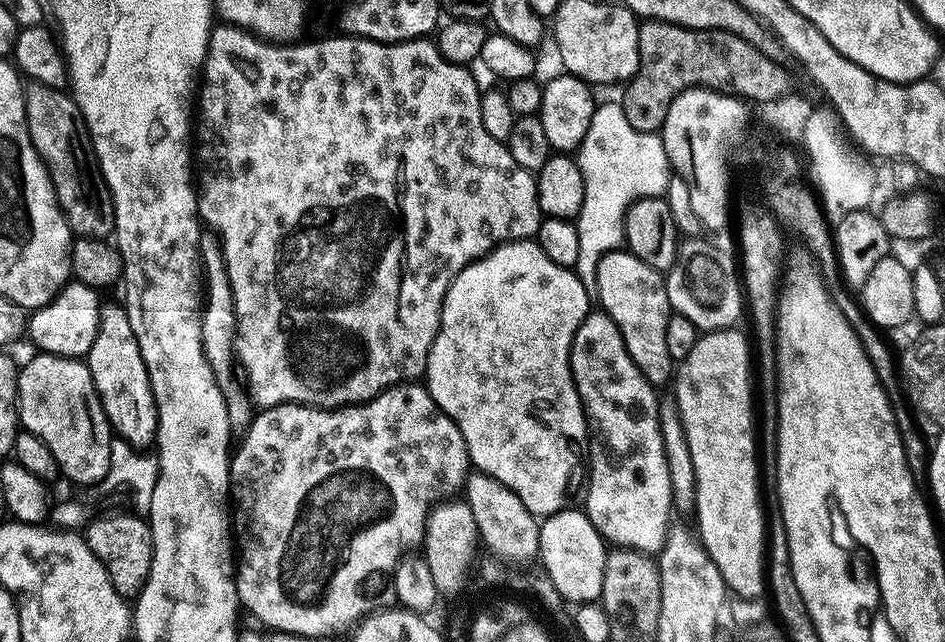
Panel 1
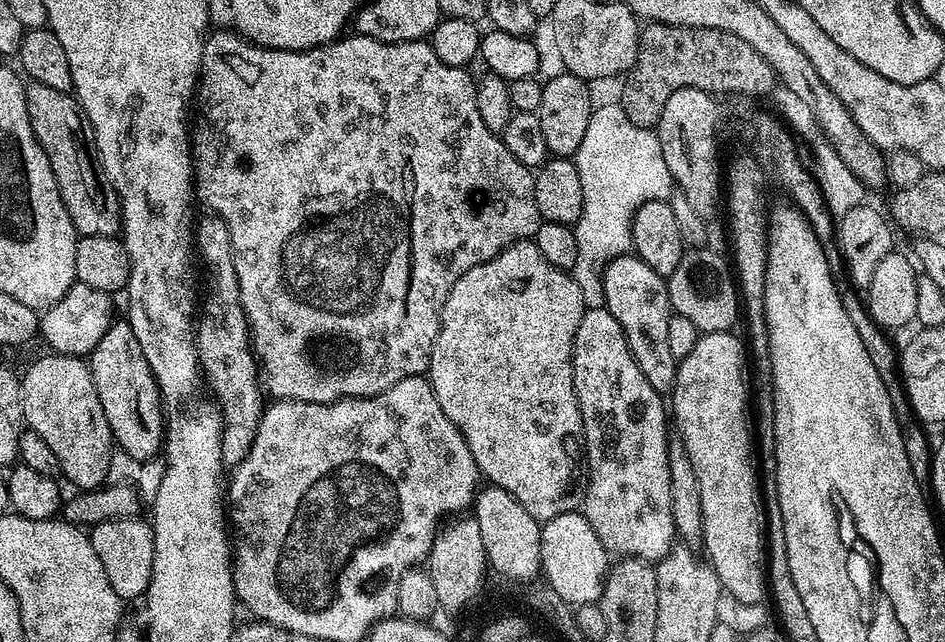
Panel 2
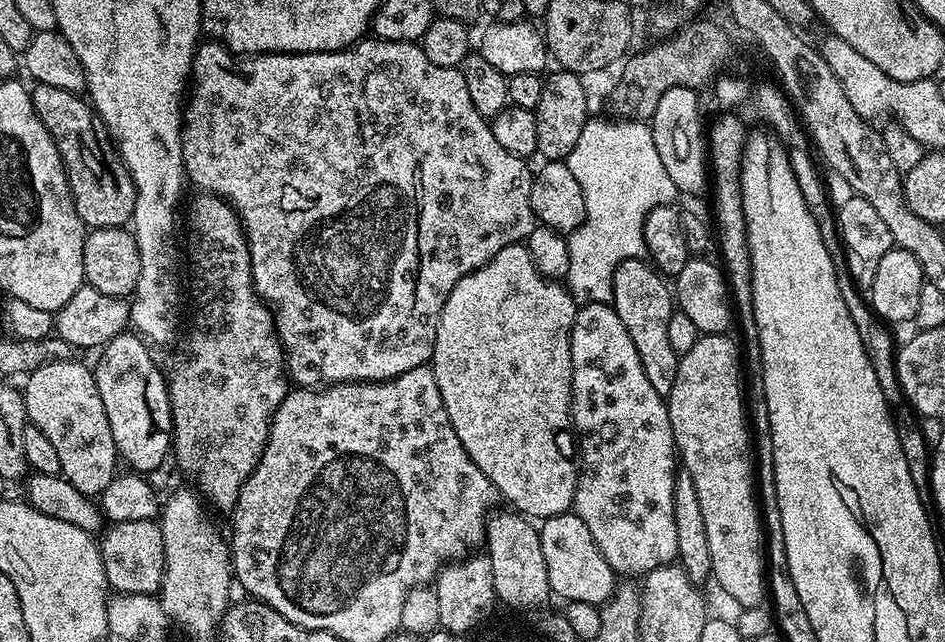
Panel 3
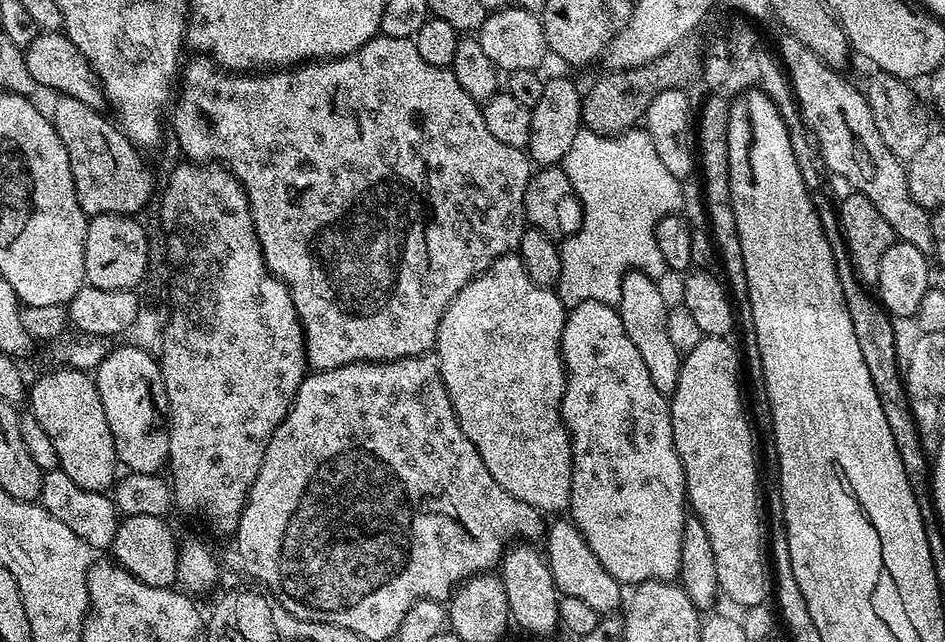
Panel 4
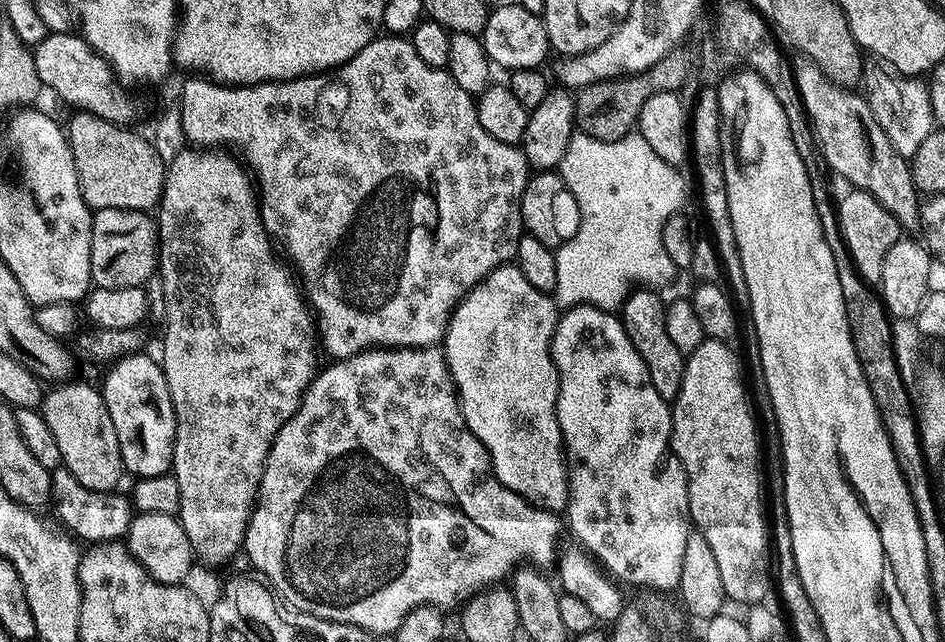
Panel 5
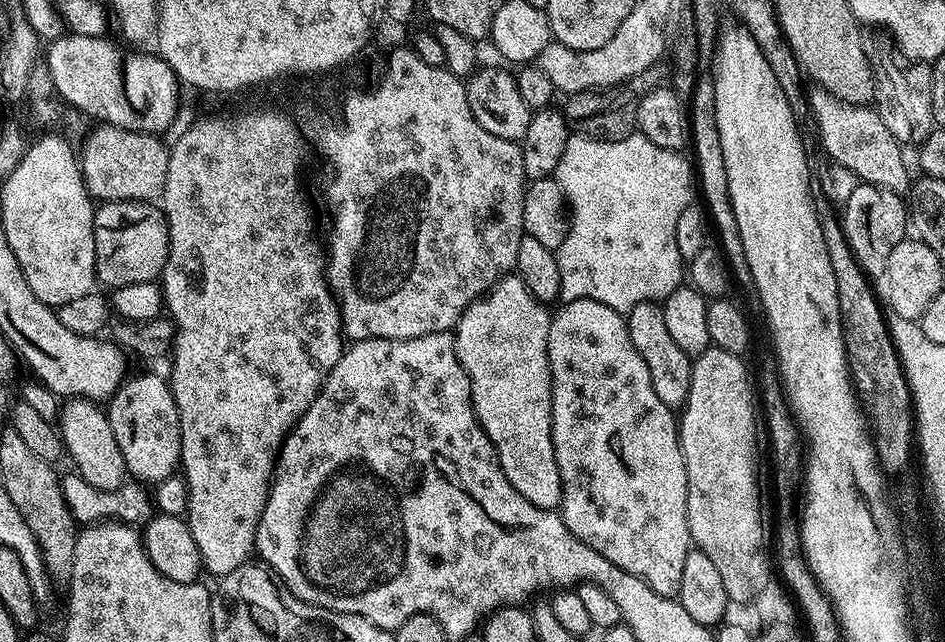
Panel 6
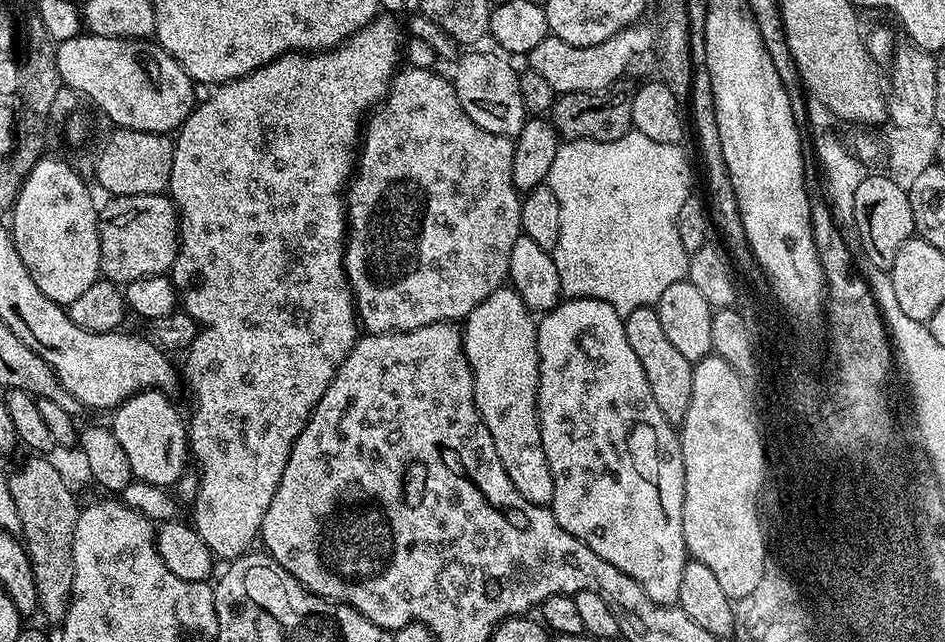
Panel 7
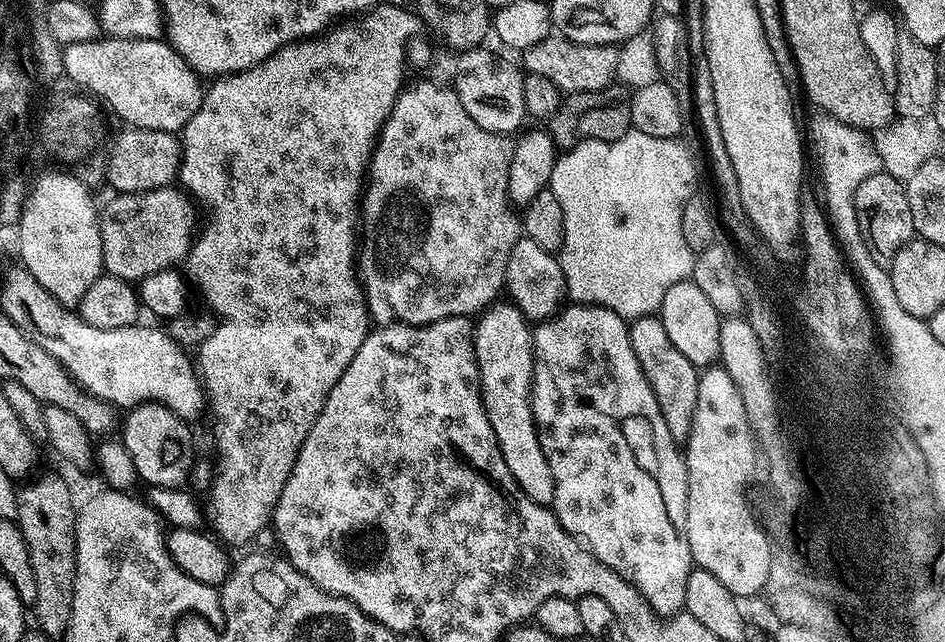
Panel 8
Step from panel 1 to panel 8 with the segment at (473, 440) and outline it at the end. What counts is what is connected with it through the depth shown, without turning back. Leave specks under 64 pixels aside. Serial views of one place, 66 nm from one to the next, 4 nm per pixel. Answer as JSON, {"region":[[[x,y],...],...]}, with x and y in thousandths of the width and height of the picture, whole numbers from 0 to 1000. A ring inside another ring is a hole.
{"region":[[[526,470],[503,500],[502,522],[508,618],[514,651],[519,651],[523,682],[527,682],[531,713],[535,713],[535,727],[540,738],[544,738],[544,751],[548,751],[557,776],[567,785],[583,787],[586,776],[586,738],[582,738],[582,720],[578,720],[578,707],[574,707],[563,643],[565,551],[561,500],[548,484],[545,474]]]}

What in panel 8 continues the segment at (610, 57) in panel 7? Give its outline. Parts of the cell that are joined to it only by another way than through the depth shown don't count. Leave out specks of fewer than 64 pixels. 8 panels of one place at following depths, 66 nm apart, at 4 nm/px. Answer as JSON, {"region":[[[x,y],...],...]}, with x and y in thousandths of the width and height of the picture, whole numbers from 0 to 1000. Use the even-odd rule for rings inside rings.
{"region":[[[592,53],[574,59],[574,65],[552,83],[552,106],[560,118],[578,121],[593,137],[594,145],[628,143],[649,129],[653,76],[641,69],[613,69]]]}

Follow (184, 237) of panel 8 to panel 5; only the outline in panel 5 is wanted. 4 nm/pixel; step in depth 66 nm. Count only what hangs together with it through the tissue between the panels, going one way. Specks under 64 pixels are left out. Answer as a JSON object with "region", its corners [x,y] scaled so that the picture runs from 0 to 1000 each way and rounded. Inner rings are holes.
{"region":[[[103,324],[97,332],[95,364],[95,427],[101,447],[112,452],[133,452],[156,444],[156,436],[167,424],[167,349],[157,330],[129,327],[128,324]]]}

